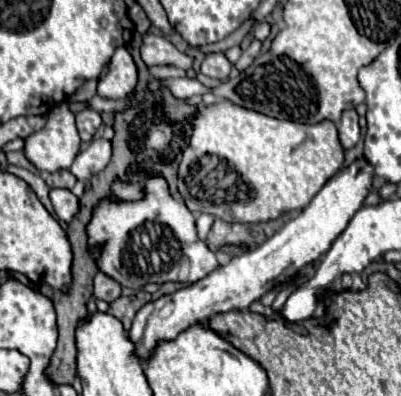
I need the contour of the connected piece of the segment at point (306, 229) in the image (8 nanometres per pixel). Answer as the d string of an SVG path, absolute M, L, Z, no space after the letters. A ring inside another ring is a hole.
M358 160L332 176L312 198L312 202L264 244L244 252L242 256L234 256L228 264L218 266L212 274L196 284L166 294L156 302L148 302L138 310L130 328L130 340L136 344L136 354L140 358L150 356L160 340L174 340L182 330L208 320L212 314L248 310L248 306L270 292L270 288L288 282L302 266L320 260L328 252L330 244L342 234L342 228L346 228L350 216L362 208L362 202L370 190L372 166L366 164L366 160Z

